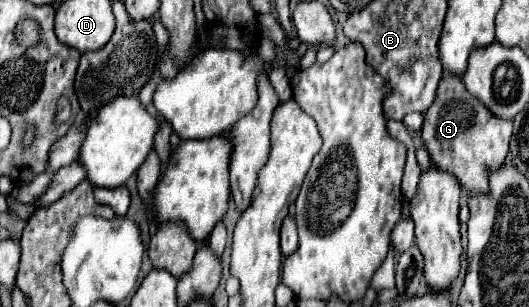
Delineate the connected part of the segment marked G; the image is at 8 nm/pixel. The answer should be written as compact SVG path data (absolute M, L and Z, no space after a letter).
M450 72L442 74L436 100L430 106L430 110L424 114L422 142L424 142L424 146L430 154L432 164L438 170L454 174L458 178L464 196L472 196L472 194L478 194L478 192L490 194L490 180L488 180L490 172L496 172L498 168L502 168L502 164L508 156L510 136L512 136L512 120L496 118L484 104L480 104L480 100L476 100L474 96L470 96L470 92L466 92L466 88L464 88L464 84L458 76L452 76Z

